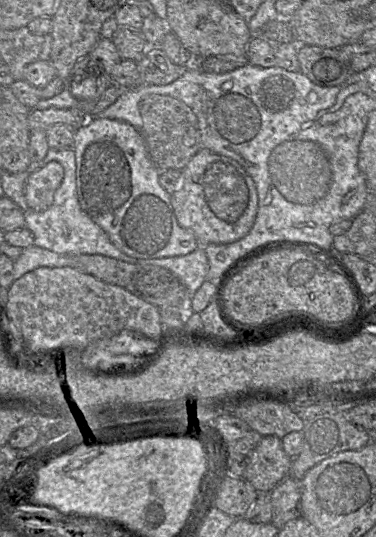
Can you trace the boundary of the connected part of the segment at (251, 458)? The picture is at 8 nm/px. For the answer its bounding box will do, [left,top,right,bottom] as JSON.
[244,435,292,493]

